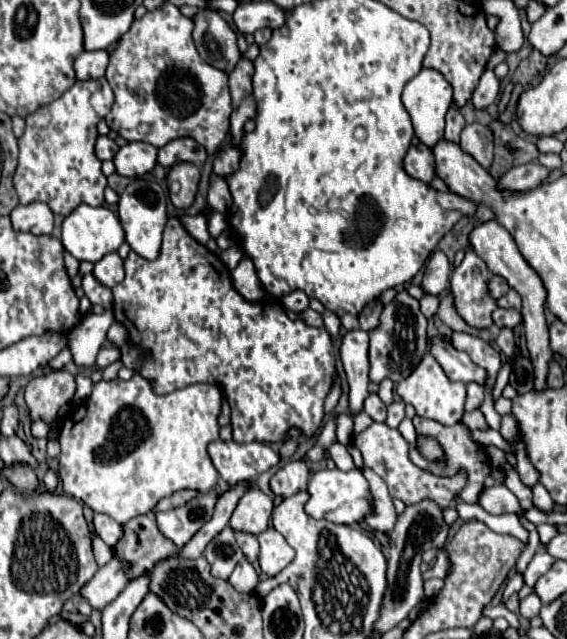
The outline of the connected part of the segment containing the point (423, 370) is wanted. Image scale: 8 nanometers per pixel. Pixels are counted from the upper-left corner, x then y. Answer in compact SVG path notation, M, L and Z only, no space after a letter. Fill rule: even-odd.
M425 354L421 364L413 370L413 374L397 384L397 394L401 396L403 402L407 402L415 408L417 416L431 418L445 426L451 426L451 424L457 424L465 412L463 404L465 404L465 396L467 396L467 386L461 382L451 382L445 376L441 364L431 354Z

